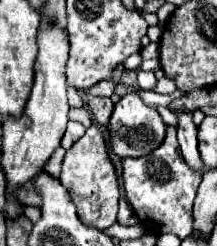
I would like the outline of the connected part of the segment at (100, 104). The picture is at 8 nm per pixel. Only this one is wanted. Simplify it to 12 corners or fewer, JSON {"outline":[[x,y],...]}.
{"outline":[[93,97],[89,109],[95,121],[103,127],[109,125],[113,101]]}

